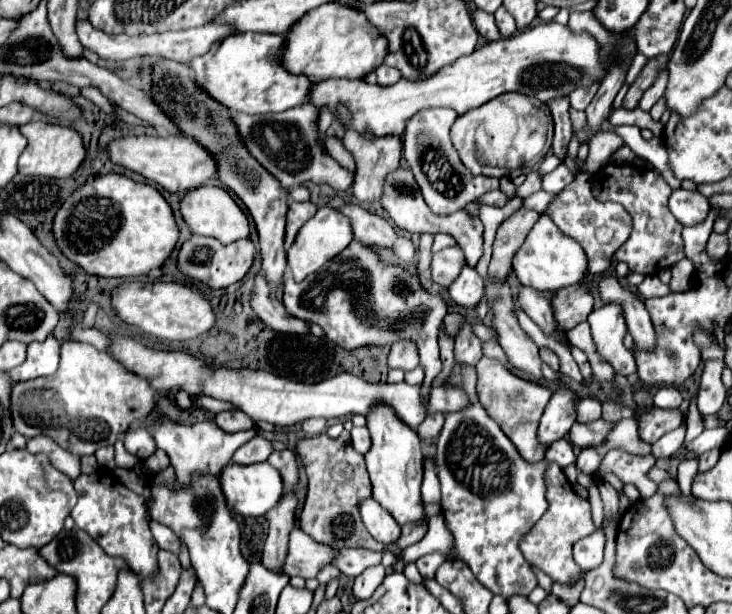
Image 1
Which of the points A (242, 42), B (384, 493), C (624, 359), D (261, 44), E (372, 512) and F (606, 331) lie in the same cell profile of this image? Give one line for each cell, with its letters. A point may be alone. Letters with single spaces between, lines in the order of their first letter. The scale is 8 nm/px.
A D
B
C F
E

